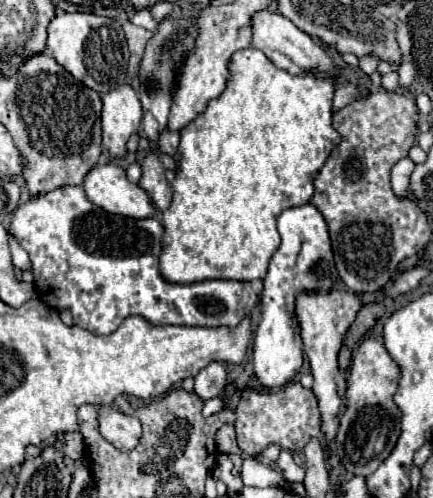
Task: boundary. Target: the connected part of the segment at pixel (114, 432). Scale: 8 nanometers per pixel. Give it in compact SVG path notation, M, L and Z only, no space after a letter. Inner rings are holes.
M96 406L96 408L100 434L118 450L134 450L134 446L138 446L138 438L142 436L138 418L122 414L112 406Z

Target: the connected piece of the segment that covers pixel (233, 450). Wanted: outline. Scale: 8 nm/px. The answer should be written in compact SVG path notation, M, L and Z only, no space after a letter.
M226 424L222 426L218 432L216 432L216 448L224 454L238 454L242 458L250 458L246 454L242 454L242 450L238 450L238 444L236 444L236 434L234 434L234 426Z

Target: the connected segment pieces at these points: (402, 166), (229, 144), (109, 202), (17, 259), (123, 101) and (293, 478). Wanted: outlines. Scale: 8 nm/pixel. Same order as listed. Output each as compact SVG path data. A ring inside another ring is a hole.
M402 158L392 168L392 190L398 198L406 198L410 194L410 174L414 172L414 162L410 158Z
M244 48L238 50L232 60L230 60L230 70L232 78L216 100L210 100L206 110L198 114L186 128L180 130L180 146L174 154L176 160L176 178L172 180L172 204L168 210L162 212L162 226L164 226L164 236L162 236L162 252L160 252L160 274L166 282L172 284L194 284L194 282L204 282L204 280L238 280L238 282L252 282L252 280L262 280L266 276L268 260L280 246L280 236L276 230L276 218L280 216L282 210L294 208L294 206L304 206L312 200L314 194L314 178L318 170L326 164L326 158L338 146L340 134L332 128L332 96L334 96L334 84L330 80L316 80L312 74L308 76L294 76L288 74L286 70L276 68L264 52L256 48Z
M96 164L82 184L90 202L110 214L128 218L150 218L156 214L148 194L126 178L126 172L114 164Z
M10 236L10 250L12 250L12 264L20 270L30 270L30 258L28 254L18 246L18 242Z
M118 86L102 98L102 138L114 160L122 160L128 154L128 138L138 132L142 120L142 106L138 94L130 86Z
M282 450L282 452L280 452L278 468L280 468L282 476L284 476L288 482L302 482L302 480L304 480L304 468L294 462L292 452L288 452L288 450Z

